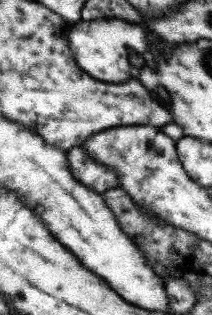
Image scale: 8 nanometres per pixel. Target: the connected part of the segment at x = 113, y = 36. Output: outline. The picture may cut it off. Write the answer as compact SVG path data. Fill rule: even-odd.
M94 20L94 22L80 22L74 30L72 30L72 50L76 60L80 60L80 66L96 76L98 80L104 82L126 82L132 78L130 72L130 52L148 52L150 50L150 40L148 40L148 32L138 26L138 24L130 24L126 20Z

